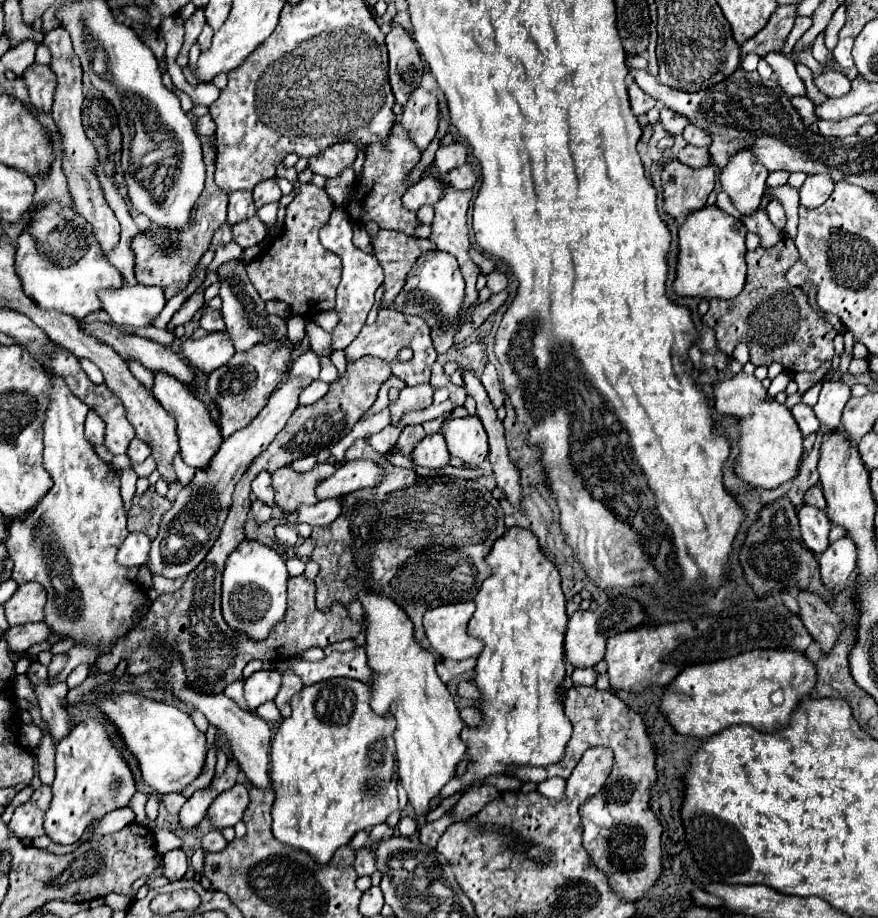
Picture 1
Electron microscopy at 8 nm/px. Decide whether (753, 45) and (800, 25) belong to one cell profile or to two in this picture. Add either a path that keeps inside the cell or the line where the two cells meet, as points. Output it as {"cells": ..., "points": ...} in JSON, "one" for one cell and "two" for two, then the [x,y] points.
{"cells":"two","points":[[779,52],[794,26],[797,15]]}

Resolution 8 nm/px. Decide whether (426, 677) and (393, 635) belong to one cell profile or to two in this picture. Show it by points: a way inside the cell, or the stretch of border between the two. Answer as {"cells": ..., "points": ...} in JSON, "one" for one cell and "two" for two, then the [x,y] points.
{"cells":"one","points":[[410,663],[391,643]]}

